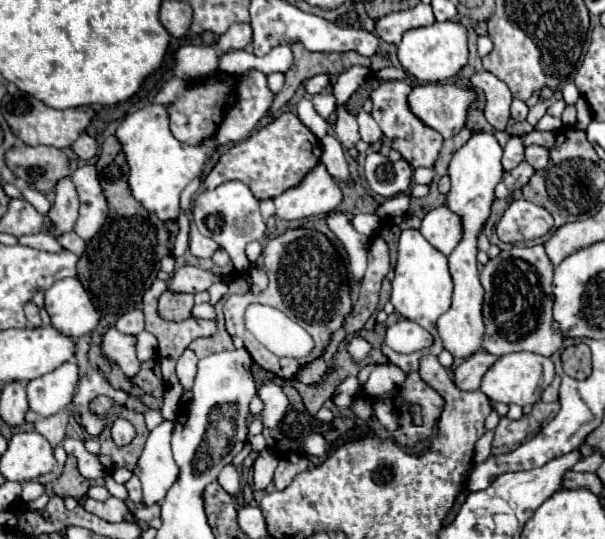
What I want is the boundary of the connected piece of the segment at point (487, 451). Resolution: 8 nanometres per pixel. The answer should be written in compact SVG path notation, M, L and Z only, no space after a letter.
M488 430L479 439L477 446L474 448L474 462L481 463L491 454L491 445L494 438L494 430Z

